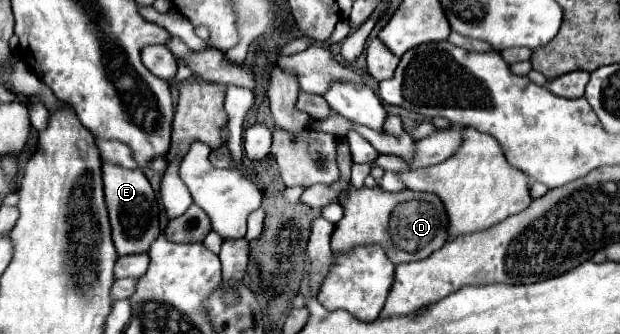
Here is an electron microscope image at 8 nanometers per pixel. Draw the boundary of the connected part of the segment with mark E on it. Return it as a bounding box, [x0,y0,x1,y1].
[102,159,158,255]

